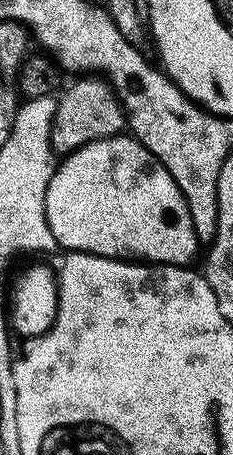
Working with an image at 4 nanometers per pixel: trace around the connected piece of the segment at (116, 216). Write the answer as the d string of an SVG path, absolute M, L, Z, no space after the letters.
M130 135L114 136L89 143L88 146L71 152L65 159L67 160L63 164L61 162L57 166L54 177L49 183L48 193L45 195L45 213L48 217L49 229L52 230L52 235L56 237L61 250L71 254L84 252L87 255L104 256L106 259L133 259L161 266L190 267L194 265L193 262L198 251L202 249L202 244L196 237L196 229L192 222L192 215L188 210L187 199L180 191L180 187L176 185L175 179L164 168L163 163L146 146Z

